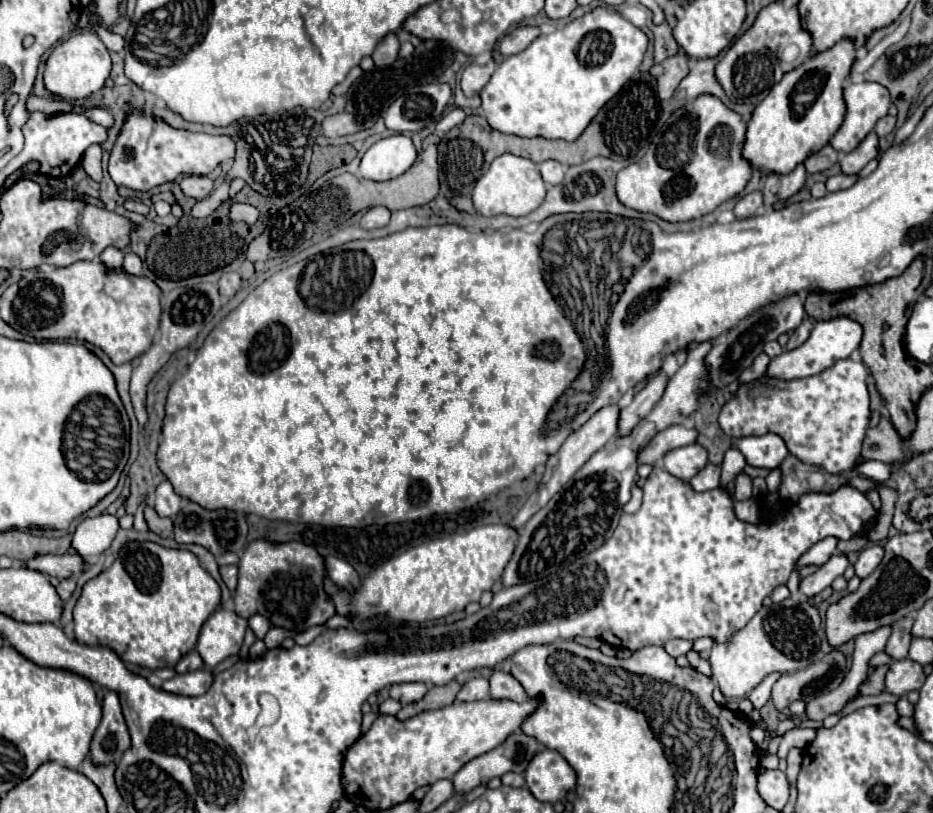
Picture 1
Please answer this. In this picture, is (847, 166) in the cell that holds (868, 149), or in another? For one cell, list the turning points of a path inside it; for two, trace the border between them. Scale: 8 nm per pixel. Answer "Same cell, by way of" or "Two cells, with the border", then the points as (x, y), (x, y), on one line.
Same cell, by way of (856, 159)

